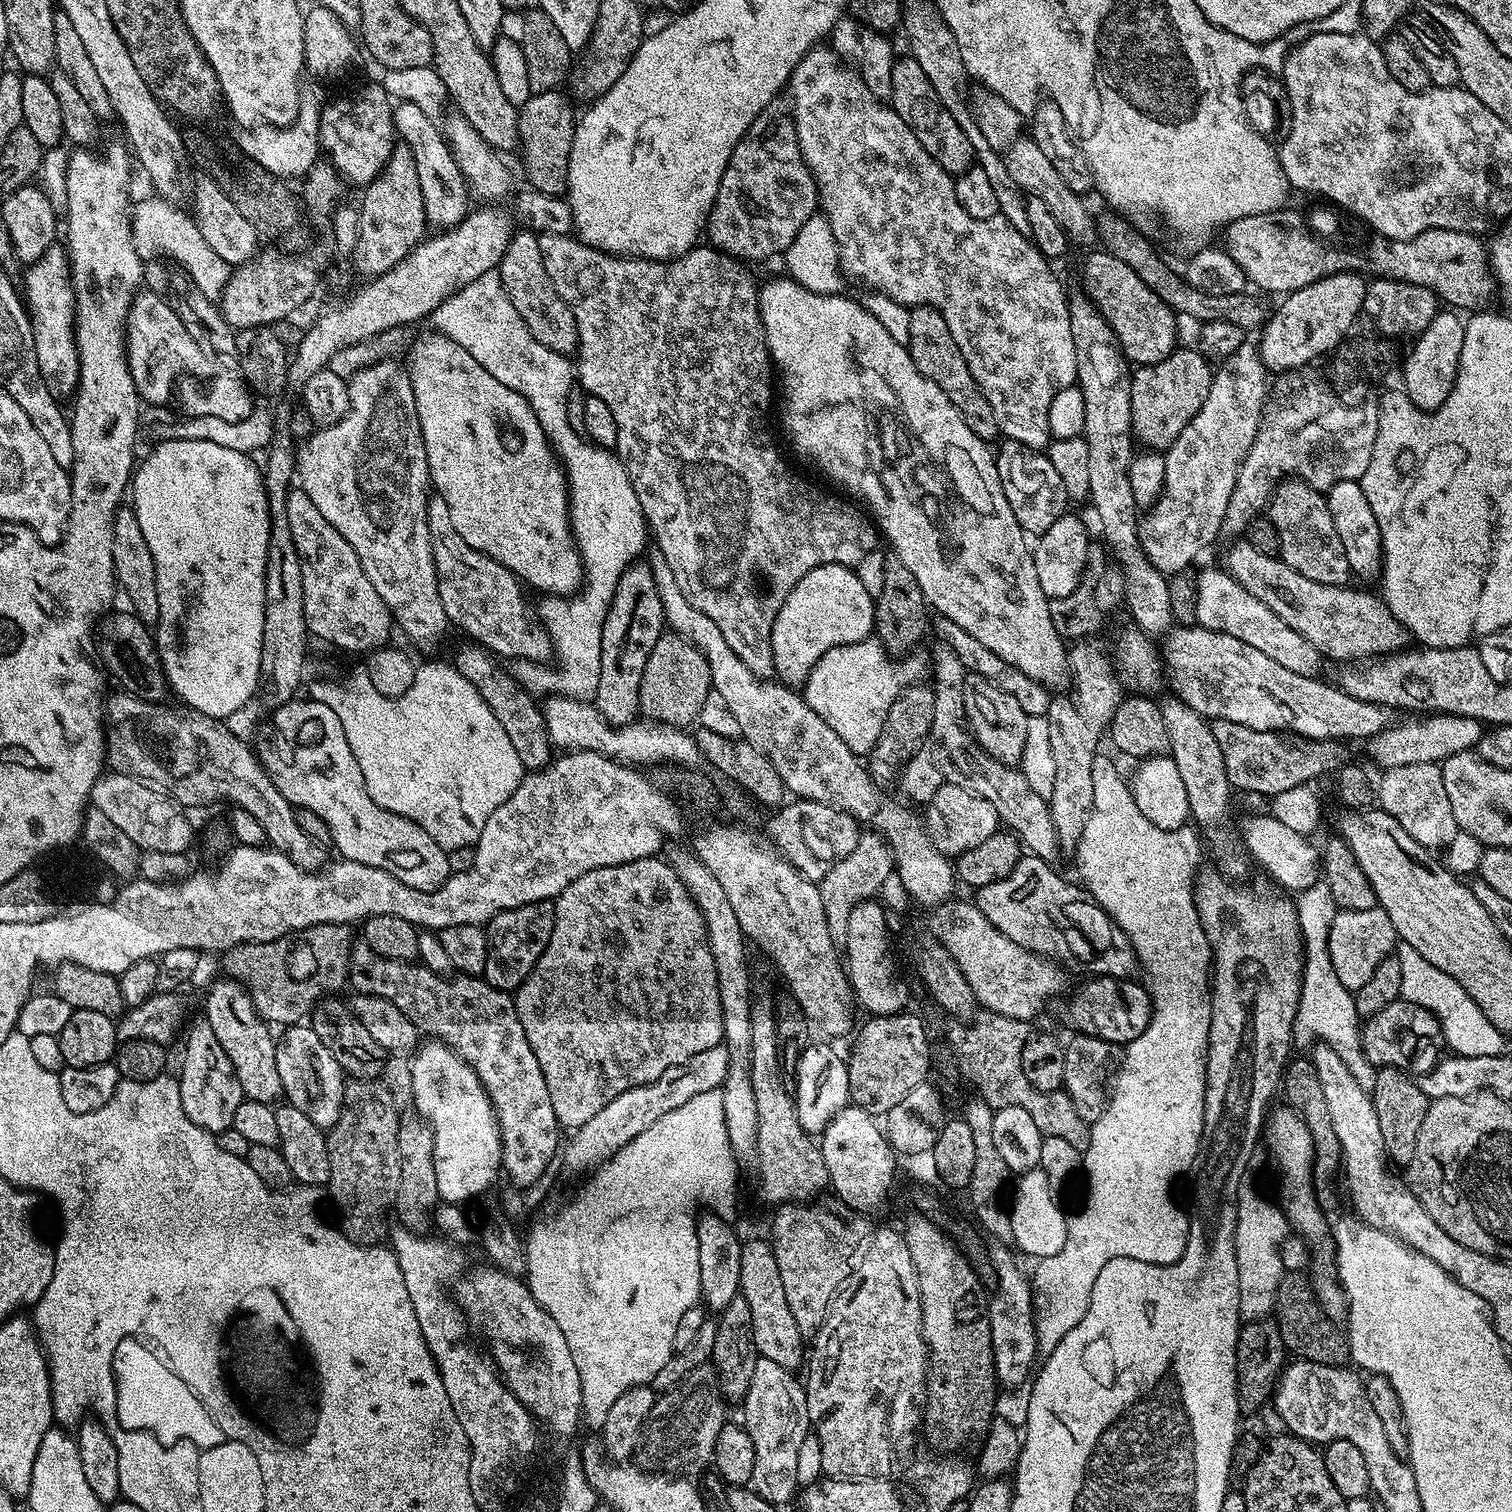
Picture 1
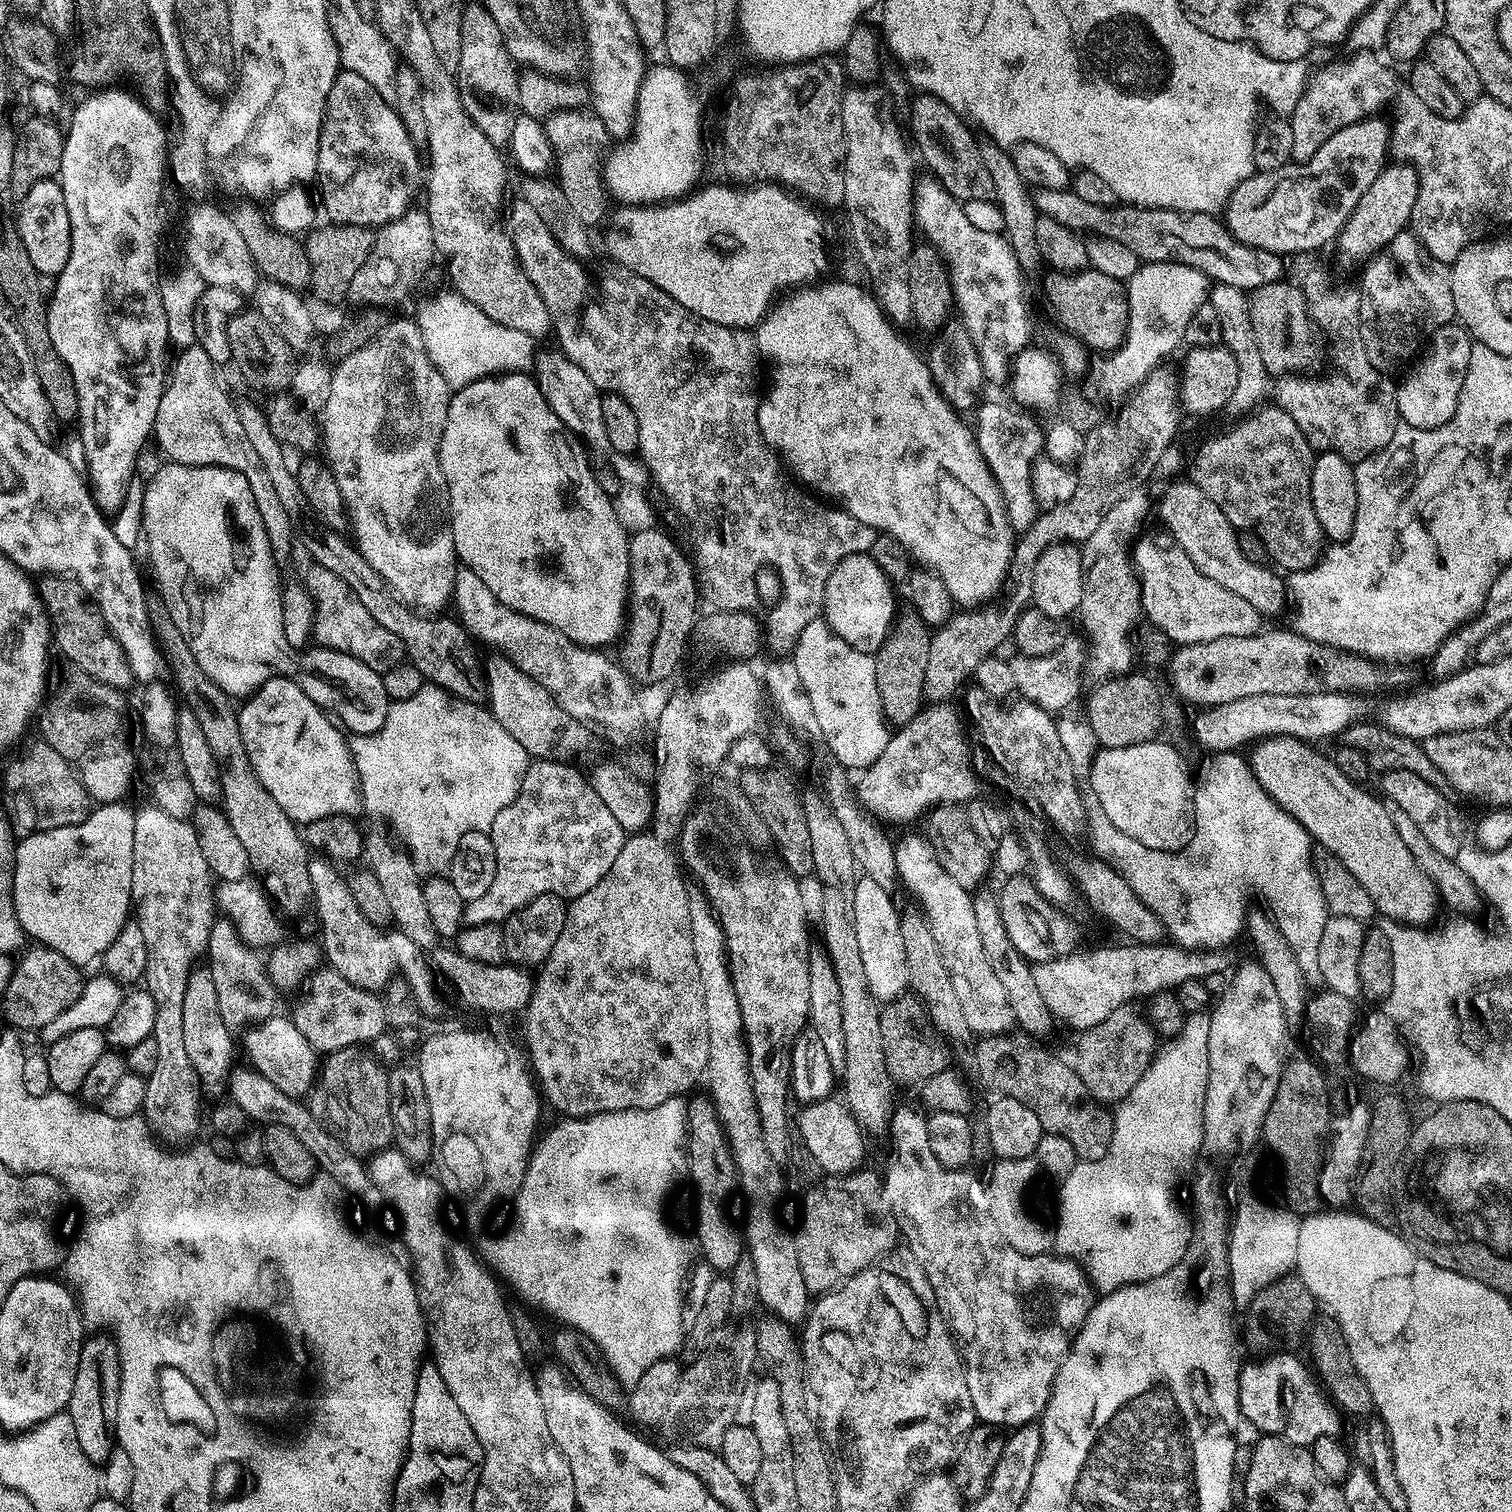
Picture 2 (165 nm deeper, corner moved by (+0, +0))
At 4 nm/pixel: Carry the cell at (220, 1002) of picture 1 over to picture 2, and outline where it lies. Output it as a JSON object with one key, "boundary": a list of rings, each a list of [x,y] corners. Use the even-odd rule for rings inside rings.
{"boundary":[[[213,919],[206,953],[206,960],[209,962],[207,961],[206,967],[214,978],[214,994],[218,994],[218,1010],[222,1010],[226,1026],[233,1030],[261,1024],[277,1011],[278,989],[268,978],[265,961],[261,957],[259,960],[255,955],[259,956],[251,947],[246,946],[227,919]]]}

